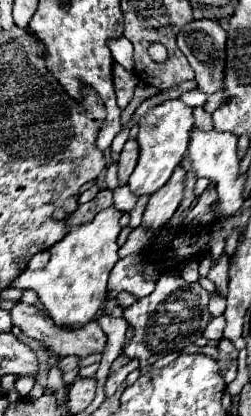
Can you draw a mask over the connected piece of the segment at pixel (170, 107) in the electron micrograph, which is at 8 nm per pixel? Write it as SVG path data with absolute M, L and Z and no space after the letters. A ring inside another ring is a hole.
M167 100L155 106L153 110L149 110L145 118L141 118L139 134L137 134L139 162L129 178L129 188L135 196L143 196L143 194L149 196L165 186L165 182L171 178L173 170L181 164L187 152L191 128L193 128L193 110L185 106L181 100Z

